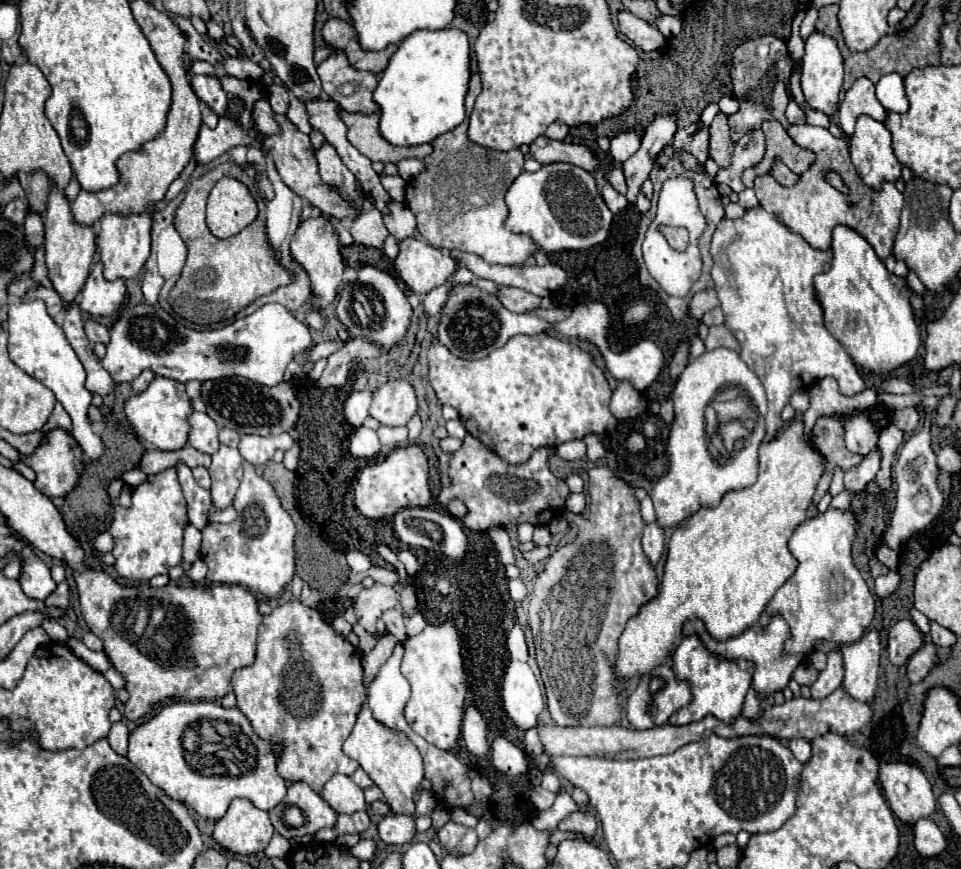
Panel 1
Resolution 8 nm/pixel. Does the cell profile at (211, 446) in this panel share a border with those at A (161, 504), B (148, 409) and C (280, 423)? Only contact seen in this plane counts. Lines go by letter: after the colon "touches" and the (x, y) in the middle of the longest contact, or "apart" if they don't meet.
A: apart
B: touches (189, 426)
C: touches (212, 419)

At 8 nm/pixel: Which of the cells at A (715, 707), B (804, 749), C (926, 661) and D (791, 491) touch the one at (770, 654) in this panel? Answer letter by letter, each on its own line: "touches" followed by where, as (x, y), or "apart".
A: touches (723, 656)
B: apart
C: apart
D: touches (710, 634)

